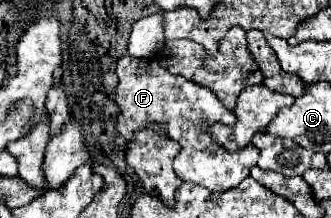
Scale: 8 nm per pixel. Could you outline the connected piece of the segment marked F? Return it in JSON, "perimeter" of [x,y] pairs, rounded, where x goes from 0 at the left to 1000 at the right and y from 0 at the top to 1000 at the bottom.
{"perimeter":[[[375,248],[356,275],[350,339],[363,367],[350,404],[350,468],[369,505],[350,587],[381,642],[405,642],[405,615],[417,596],[435,596],[453,560],[495,569],[508,624],[520,642],[538,642],[547,665],[547,688],[523,739],[532,798],[556,835],[622,853],[640,881],[707,862],[755,807],[755,771],[773,761],[779,734],[779,688],[767,679],[767,661],[749,661],[719,697],[695,697],[677,670],[659,670],[634,633],[634,615],[622,615],[622,587],[647,560],[713,569],[713,523],[689,505],[640,413],[550,349],[514,339],[495,294],[459,266],[405,266]]]}

